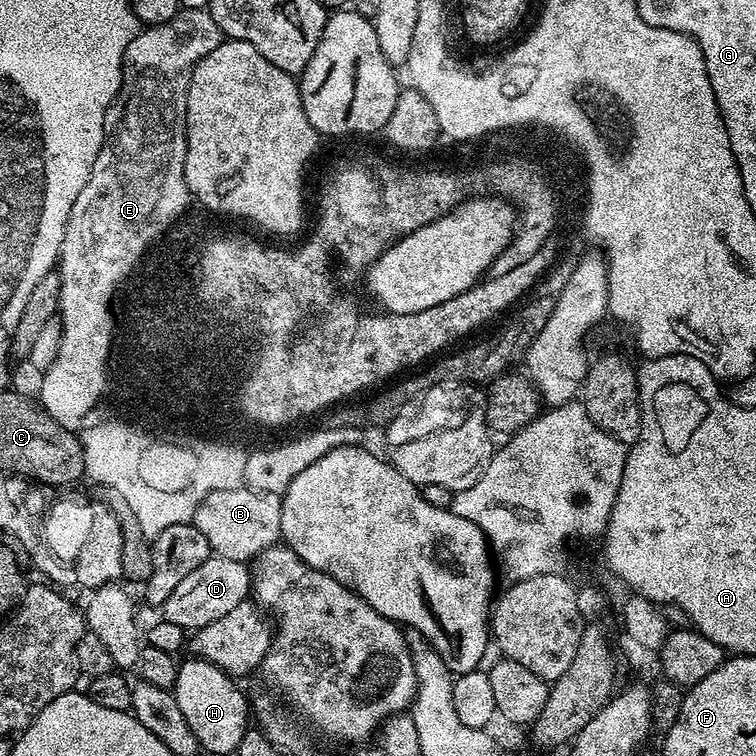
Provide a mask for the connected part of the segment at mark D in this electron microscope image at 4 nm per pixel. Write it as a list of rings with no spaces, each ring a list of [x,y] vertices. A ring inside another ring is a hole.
[[[215,554],[209,555],[198,570],[190,570],[182,582],[174,589],[174,594],[166,598],[162,605],[163,619],[174,622],[174,626],[182,626],[186,630],[195,630],[202,626],[210,626],[222,614],[234,610],[250,596],[250,568],[243,560],[231,560]]]

